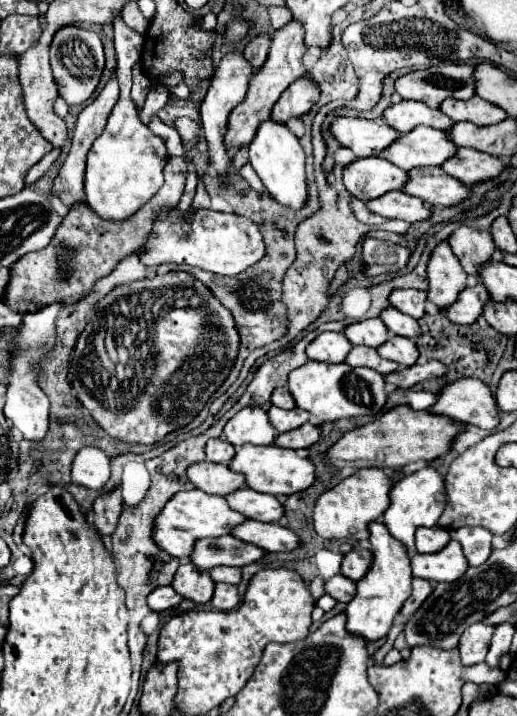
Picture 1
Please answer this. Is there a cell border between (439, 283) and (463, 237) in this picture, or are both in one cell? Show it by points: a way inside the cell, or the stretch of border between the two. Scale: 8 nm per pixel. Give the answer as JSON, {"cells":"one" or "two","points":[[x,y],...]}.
{"cells":"two","points":[[447,241],[452,252],[458,257],[464,272],[466,272],[470,279]]}

